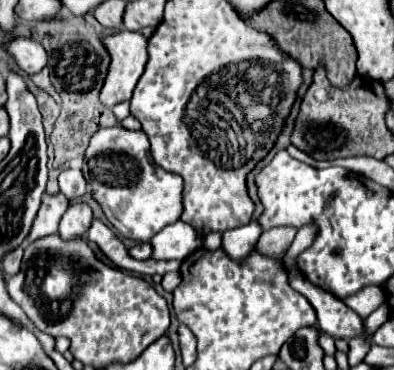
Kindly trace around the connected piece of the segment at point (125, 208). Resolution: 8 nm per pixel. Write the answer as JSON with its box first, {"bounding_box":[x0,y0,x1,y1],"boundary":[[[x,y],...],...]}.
{"bounding_box":[82,124,184,242],"boundary":[[[120,124],[100,128],[90,138],[82,170],[108,222],[128,240],[150,242],[164,226],[178,222],[184,212],[184,180],[152,162],[150,142],[142,130],[126,130]]]}

